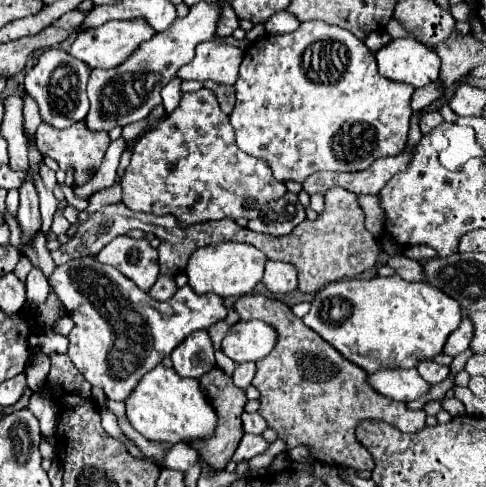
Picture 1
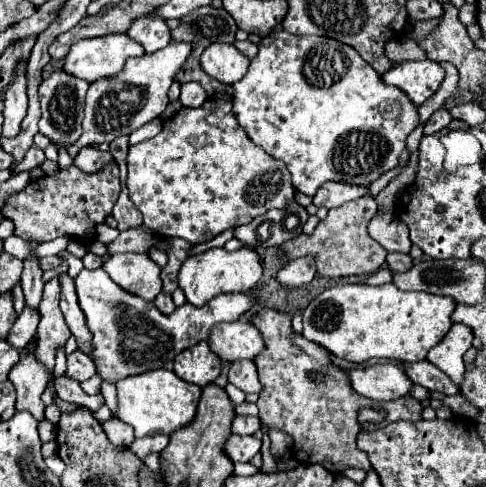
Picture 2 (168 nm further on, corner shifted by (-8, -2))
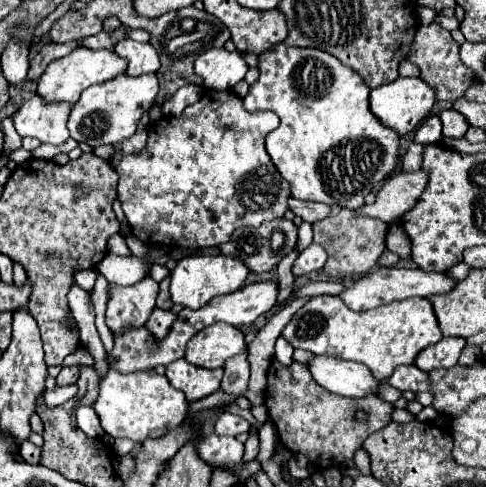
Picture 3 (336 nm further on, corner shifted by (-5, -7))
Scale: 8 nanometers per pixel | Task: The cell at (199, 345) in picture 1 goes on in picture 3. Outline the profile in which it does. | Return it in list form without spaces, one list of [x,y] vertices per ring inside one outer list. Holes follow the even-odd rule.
[[[177,359],[167,367],[167,379],[169,383],[183,391],[185,397],[193,403],[199,401],[213,391],[219,389],[223,369],[203,369],[203,367],[193,367],[185,359]]]

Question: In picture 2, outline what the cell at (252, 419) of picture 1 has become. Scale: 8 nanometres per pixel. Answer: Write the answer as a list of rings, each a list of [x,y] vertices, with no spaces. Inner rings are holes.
[[[236,416],[232,420],[234,434],[254,434],[256,430],[260,430],[260,418],[256,416]]]

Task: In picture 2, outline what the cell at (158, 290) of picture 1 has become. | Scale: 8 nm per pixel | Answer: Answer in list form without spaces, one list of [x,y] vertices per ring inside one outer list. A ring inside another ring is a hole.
[[[160,292],[160,294],[156,296],[154,306],[156,306],[162,314],[172,314],[172,312],[176,310],[176,306],[174,306],[174,302],[172,302],[172,296],[170,296],[170,294],[164,294],[164,292]]]

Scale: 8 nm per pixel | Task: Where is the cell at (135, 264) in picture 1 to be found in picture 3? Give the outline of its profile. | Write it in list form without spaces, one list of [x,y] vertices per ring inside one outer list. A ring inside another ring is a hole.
[[[145,277],[129,287],[109,283],[109,301],[107,301],[109,329],[121,331],[125,325],[141,327],[155,307],[157,289],[159,285],[151,277]]]

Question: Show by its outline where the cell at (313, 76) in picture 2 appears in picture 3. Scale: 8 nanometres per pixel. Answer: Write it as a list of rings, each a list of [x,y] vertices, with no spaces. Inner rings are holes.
[[[277,43],[277,47],[259,55],[259,79],[249,85],[243,105],[247,111],[273,111],[281,119],[281,125],[267,135],[267,153],[283,179],[289,181],[291,197],[359,209],[373,185],[395,169],[401,137],[369,111],[369,93],[371,89],[367,83],[327,51]]]

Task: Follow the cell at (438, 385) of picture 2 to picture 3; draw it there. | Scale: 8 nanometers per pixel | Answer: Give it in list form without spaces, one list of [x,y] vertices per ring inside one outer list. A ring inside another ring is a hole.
[[[403,365],[393,371],[393,375],[387,379],[389,385],[393,385],[399,391],[429,391],[429,373],[421,371],[417,365]]]

